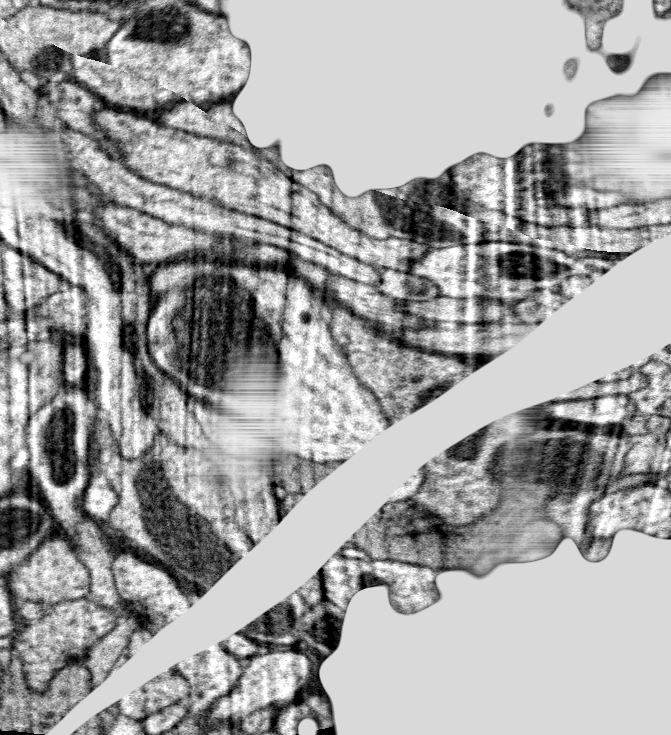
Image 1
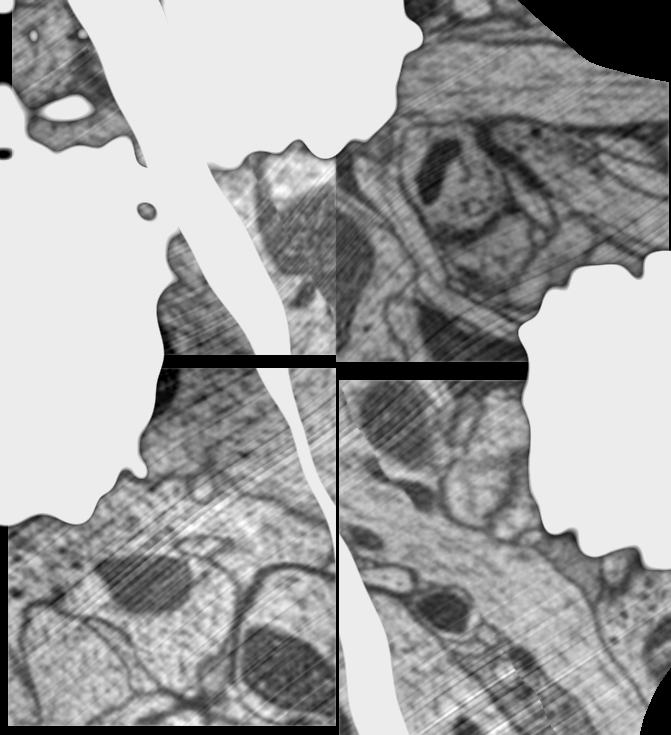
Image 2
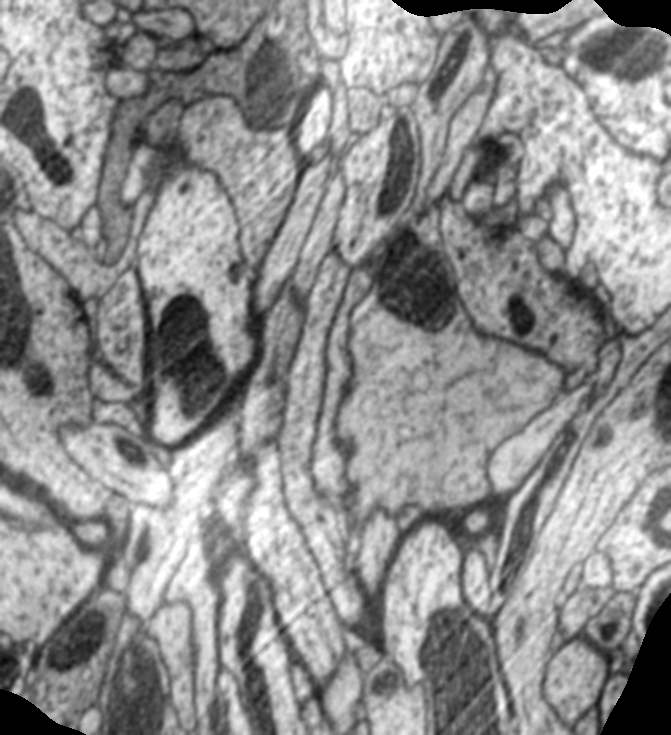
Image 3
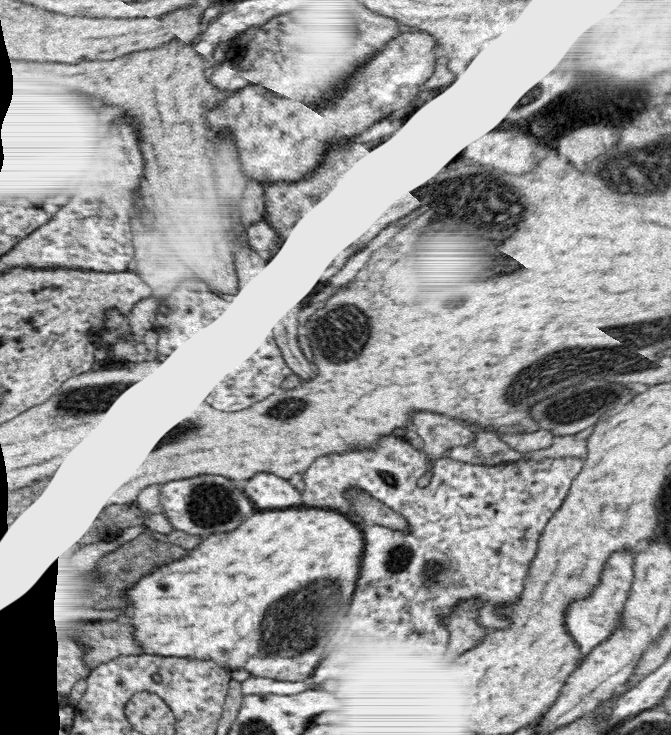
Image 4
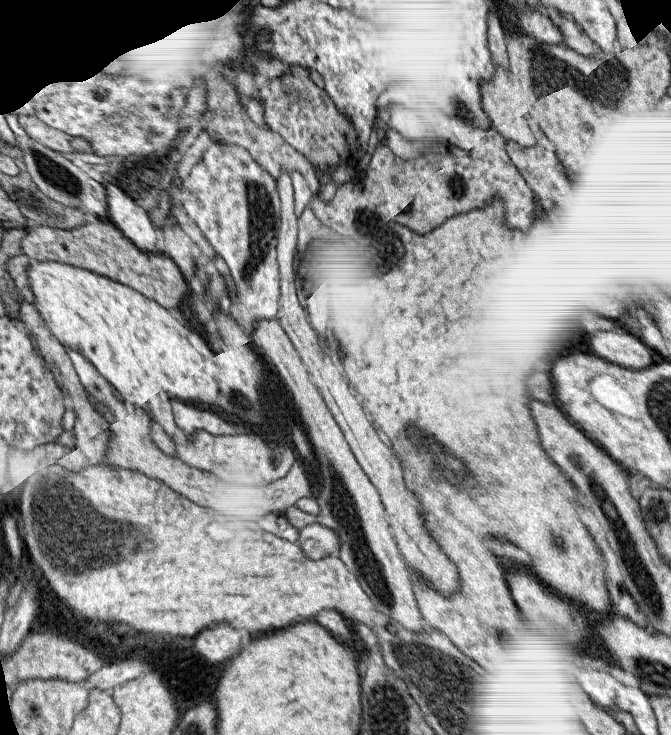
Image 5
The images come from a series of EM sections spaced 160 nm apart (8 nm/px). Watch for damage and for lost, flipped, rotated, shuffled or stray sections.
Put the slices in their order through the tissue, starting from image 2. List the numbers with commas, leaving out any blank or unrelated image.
2, 4, 5, 3, 1

